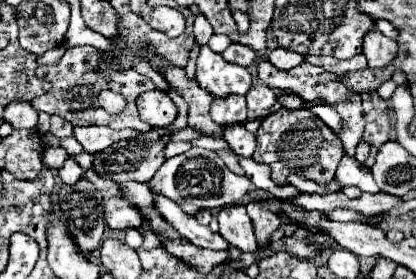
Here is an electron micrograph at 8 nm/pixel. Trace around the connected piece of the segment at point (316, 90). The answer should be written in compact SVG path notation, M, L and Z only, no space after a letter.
M260 60L258 62L258 74L260 74L260 80L264 84L268 84L270 88L280 88L280 90L292 90L294 94L298 94L300 98L304 98L304 102L312 104L316 100L322 100L324 104L330 104L342 118L342 128L338 132L340 140L342 140L342 146L344 146L344 152L346 156L350 156L352 160L354 154L356 154L356 146L358 142L362 140L362 130L364 130L364 120L362 120L362 104L360 104L360 94L350 90L348 86L344 86L344 82L340 82L340 78L332 72L326 72L322 70L320 66L312 66L308 62L302 62L300 66L292 68L292 70L278 70L274 68L270 62L266 60Z

